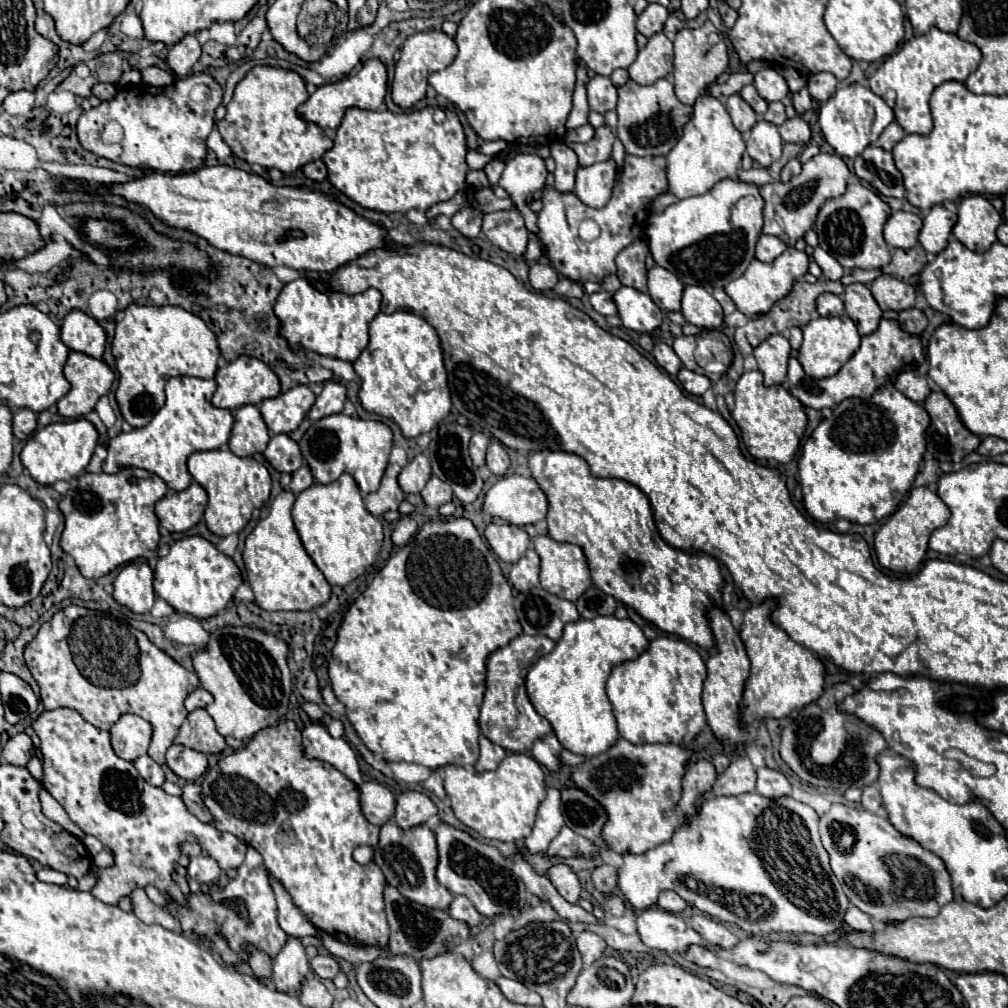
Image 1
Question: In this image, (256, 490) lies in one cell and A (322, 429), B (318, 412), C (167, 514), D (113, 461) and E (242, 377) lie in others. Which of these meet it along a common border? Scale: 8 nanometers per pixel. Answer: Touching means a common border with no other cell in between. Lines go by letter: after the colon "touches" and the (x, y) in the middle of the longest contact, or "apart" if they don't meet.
A: apart
B: apart
C: touches (207, 497)
D: touches (196, 452)
E: apart

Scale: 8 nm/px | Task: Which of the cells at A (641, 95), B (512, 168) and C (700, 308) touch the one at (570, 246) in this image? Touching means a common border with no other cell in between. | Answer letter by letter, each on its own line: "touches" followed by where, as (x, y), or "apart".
A: touches (645, 156)
B: touches (541, 238)
C: apart

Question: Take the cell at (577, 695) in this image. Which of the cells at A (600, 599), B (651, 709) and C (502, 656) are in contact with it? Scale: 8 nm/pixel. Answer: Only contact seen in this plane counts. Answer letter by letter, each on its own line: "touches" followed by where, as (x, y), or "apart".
A: touches (597, 616)
B: touches (606, 682)
C: touches (527, 693)

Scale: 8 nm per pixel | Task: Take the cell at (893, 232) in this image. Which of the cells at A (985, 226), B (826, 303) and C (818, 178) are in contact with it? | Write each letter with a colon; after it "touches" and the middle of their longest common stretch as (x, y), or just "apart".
A: apart
B: apart
C: apart

